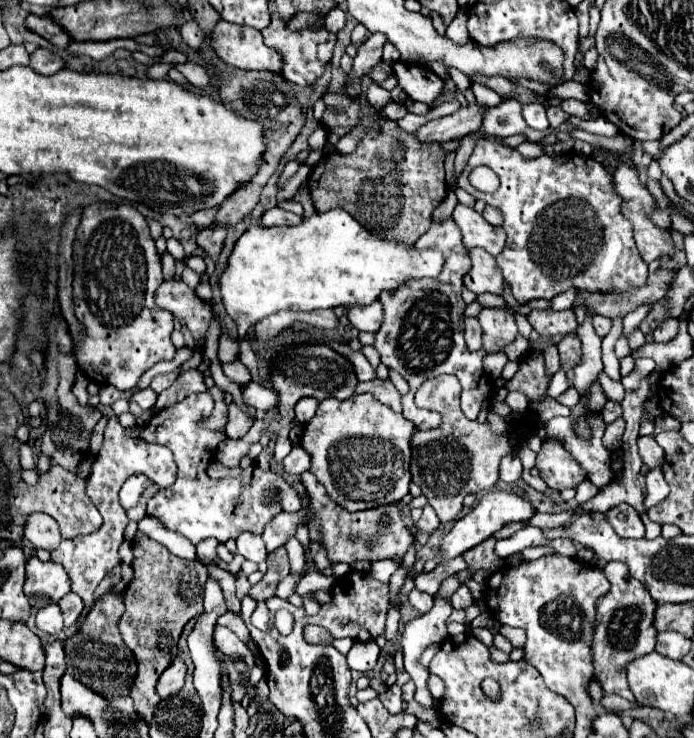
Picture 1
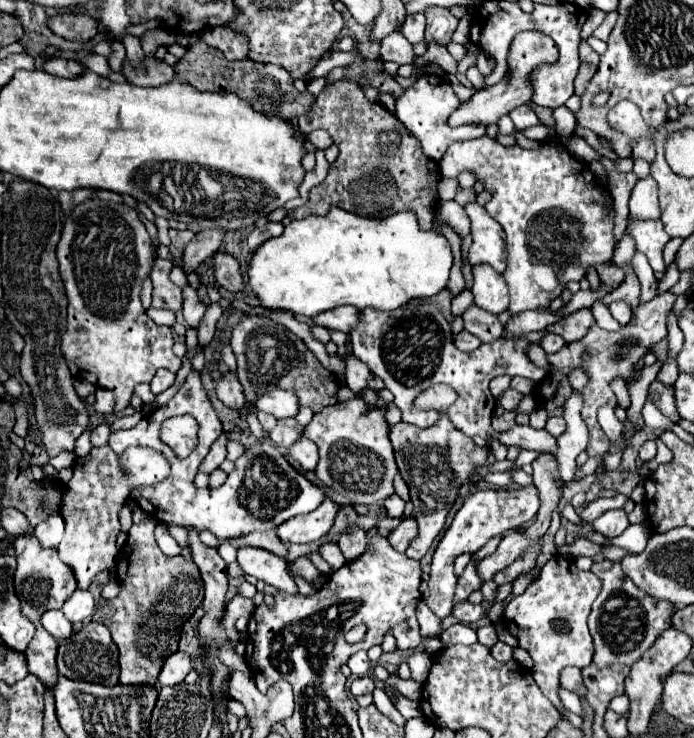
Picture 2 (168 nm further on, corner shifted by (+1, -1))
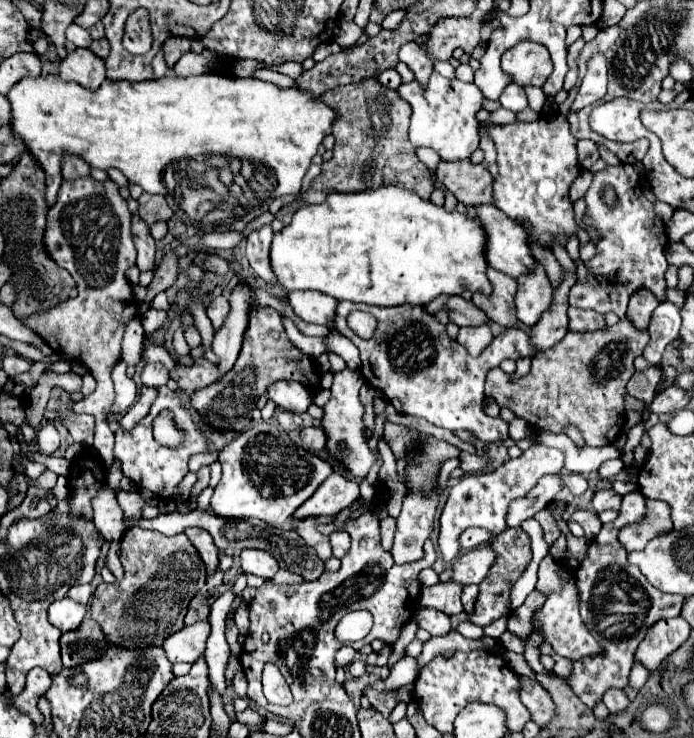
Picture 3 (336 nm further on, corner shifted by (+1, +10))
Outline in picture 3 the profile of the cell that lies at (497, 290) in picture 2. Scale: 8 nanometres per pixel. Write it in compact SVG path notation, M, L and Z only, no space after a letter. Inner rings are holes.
M488 267L486 271L490 283L492 283L492 293L486 297L484 293L474 293L472 303L480 307L490 321L496 321L504 327L512 327L516 319L516 309L514 309L514 293L516 293L516 281L506 277L506 273L498 273L496 269Z

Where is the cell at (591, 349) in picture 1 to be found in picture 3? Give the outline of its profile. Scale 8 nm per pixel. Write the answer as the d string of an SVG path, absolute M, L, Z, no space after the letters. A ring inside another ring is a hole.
M534 445L524 451L518 459L510 459L500 465L492 473L478 473L478 475L464 475L452 489L446 501L446 507L440 517L440 553L444 561L454 561L458 557L458 535L468 527L482 527L488 529L494 537L500 535L506 525L508 505L512 499L522 499L528 491L538 483L540 477L548 473L560 473L564 469L564 451L548 449L542 445Z

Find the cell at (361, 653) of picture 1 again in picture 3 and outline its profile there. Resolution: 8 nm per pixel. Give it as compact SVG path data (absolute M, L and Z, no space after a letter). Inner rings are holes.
M344 645L344 647L336 653L336 665L340 665L340 667L348 667L348 665L354 661L354 655L356 655L356 651L354 651L352 647Z

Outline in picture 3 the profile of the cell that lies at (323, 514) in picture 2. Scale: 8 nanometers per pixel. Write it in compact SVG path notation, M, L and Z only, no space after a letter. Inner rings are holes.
M332 473L326 483L322 483L316 493L304 501L290 519L300 521L306 517L320 517L320 515L338 515L344 507L358 499L358 485L354 481L344 479L340 473Z

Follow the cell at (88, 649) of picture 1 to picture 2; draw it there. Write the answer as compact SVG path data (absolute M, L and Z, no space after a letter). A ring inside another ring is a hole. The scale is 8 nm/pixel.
M90 622L74 636L58 642L58 672L72 680L86 680L86 682L98 682L106 686L118 684L118 650L114 648L114 642L110 638L110 632L100 626L98 622Z

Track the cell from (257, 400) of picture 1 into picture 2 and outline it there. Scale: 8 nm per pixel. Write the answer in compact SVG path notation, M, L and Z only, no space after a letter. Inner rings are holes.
M272 390L272 392L258 398L256 408L276 416L278 420L284 420L284 418L296 418L300 404L298 404L298 396L294 392L290 392L290 390Z

